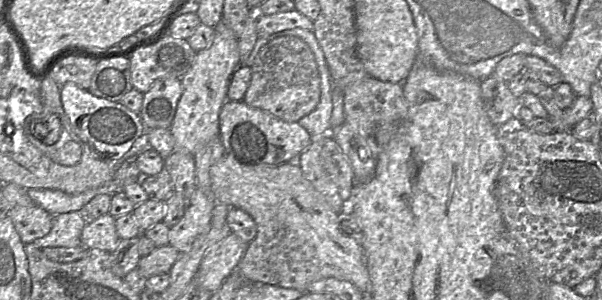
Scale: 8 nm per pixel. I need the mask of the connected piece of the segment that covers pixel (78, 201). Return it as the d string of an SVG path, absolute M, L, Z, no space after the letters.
M108 188L89 189L79 194L67 194L61 190L28 189L27 194L34 204L51 215L79 211L95 196L103 193L114 193Z

